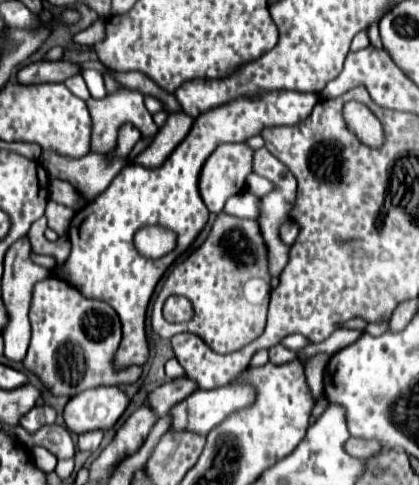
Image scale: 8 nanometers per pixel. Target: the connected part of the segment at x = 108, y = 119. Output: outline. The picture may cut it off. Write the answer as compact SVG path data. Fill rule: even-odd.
M121 87L118 91L103 99L88 100L86 104L88 104L90 116L92 116L92 124L94 124L92 152L112 152L112 148L116 148L120 126L128 122L136 128L140 128L142 136L154 136L158 132L158 126L154 124L152 114L144 106L144 94L136 88Z

